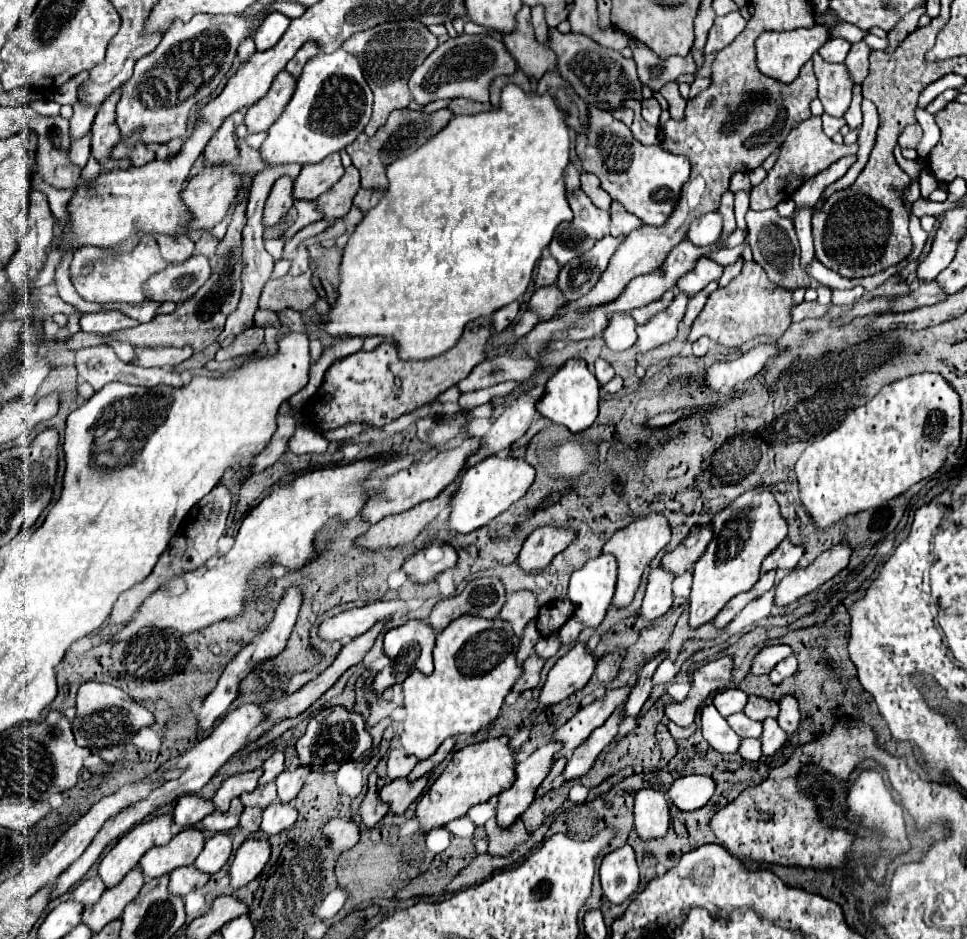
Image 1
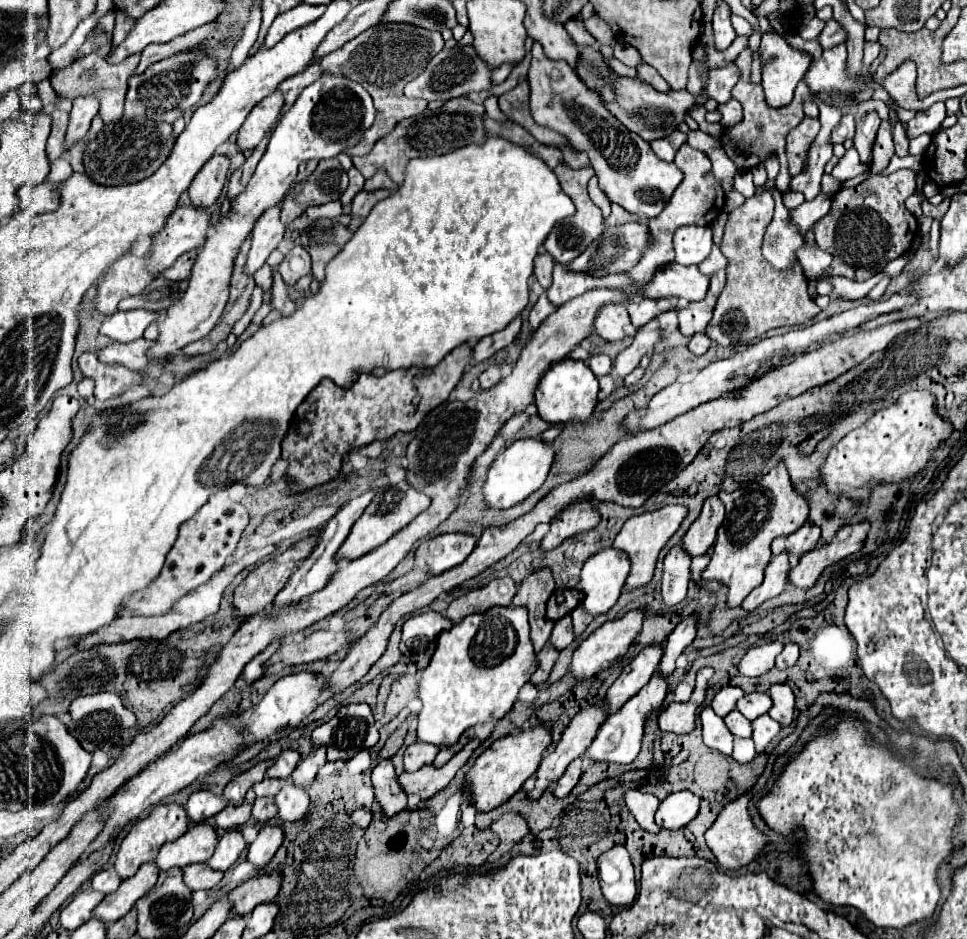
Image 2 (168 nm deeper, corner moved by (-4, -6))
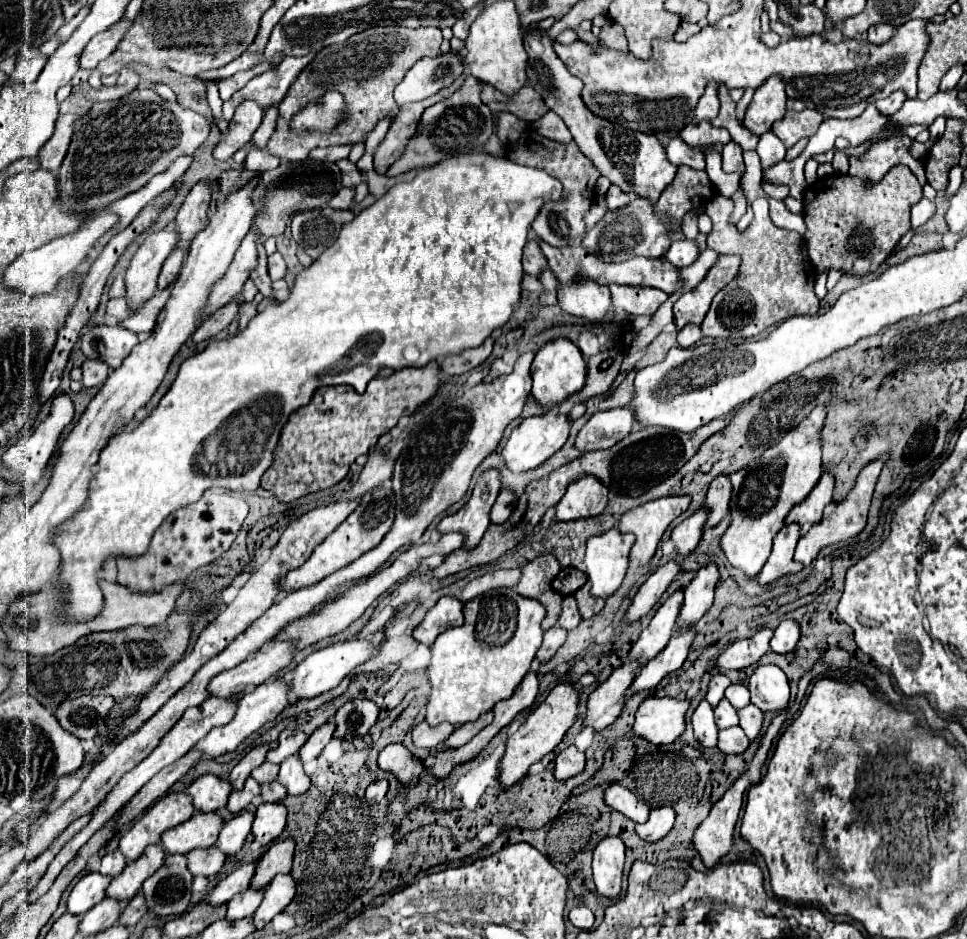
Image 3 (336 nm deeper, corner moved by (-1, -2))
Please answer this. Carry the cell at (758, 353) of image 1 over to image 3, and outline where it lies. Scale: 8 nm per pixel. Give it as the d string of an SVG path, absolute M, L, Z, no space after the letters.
M630 406L598 412L578 432L576 448L582 452L612 448L616 442L620 442L630 434L630 428L634 424L636 424L636 414Z

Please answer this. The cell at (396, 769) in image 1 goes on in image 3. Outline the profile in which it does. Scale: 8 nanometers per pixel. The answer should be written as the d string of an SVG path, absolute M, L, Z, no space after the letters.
M422 722L412 730L412 742L416 748L436 748L452 734L452 730L454 726L448 722L438 724L436 728L430 728L426 722Z

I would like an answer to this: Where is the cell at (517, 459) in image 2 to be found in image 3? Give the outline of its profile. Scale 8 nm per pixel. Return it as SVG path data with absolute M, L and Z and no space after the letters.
M552 408L542 416L526 418L518 428L512 430L512 434L502 450L506 468L514 474L524 474L528 470L536 470L542 462L546 462L552 454L556 454L564 446L564 442L568 440L568 434L570 434L570 420L566 414L558 416L558 408Z

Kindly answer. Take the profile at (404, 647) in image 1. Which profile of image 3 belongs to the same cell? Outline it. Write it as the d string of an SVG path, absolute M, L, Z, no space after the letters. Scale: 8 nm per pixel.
M440 598L436 602L436 606L432 606L424 620L414 628L412 636L416 642L424 644L424 646L432 646L436 636L448 628L454 628L454 626L460 626L464 622L464 616L462 616L462 604L456 600L456 598Z

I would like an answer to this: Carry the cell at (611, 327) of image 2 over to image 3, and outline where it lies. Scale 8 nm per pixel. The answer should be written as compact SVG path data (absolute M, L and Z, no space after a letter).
M578 282L570 286L558 286L558 304L564 312L580 316L594 326L602 326L612 306L608 286L596 282Z

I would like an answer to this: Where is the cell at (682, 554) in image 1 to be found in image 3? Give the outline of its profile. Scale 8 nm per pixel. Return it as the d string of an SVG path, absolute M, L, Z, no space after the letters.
M718 476L718 478L710 484L708 494L706 494L706 500L704 500L704 506L708 506L708 518L706 518L704 530L710 530L710 528L714 528L718 522L724 520L724 516L728 514L730 492L732 492L732 486L730 486L728 476Z

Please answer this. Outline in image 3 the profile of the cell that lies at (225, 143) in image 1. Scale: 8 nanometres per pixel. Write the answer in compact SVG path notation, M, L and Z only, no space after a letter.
M198 182L188 192L184 204L178 210L176 216L176 230L180 234L180 248L188 248L190 240L198 234L200 228L208 224L208 206L212 198L212 188L208 182Z

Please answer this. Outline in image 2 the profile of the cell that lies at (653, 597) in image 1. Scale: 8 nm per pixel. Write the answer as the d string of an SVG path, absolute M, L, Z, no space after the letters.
M677 542L665 556L663 562L663 602L667 606L679 604L687 594L687 584L691 580L691 556L685 552L683 542Z

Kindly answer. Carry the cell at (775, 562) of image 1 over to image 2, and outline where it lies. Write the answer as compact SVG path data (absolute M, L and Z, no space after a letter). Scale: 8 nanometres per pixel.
M807 520L797 532L775 538L773 554L781 554L783 550L787 550L791 556L803 556L803 554L807 554L807 550L813 550L817 546L819 536L821 536L819 526L815 526Z

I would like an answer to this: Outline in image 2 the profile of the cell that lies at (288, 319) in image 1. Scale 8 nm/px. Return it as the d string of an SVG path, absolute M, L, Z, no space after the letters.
M273 272L273 288L271 288L271 304L275 310L279 310L283 316L293 314L293 310L297 308L295 302L289 298L287 292L287 284L283 282L283 278L279 278L279 272Z

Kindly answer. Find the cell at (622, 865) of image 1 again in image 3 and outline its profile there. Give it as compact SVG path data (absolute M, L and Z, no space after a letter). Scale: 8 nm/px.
M604 838L594 848L592 870L598 894L606 898L616 898L622 890L624 842L620 838Z

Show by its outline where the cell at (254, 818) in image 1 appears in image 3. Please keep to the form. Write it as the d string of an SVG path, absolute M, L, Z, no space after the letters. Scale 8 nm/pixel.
M274 780L274 782L268 782L268 784L262 784L260 798L262 798L262 802L264 802L264 804L280 802L284 796L286 796L286 788L284 788L282 784L278 784L276 780Z

